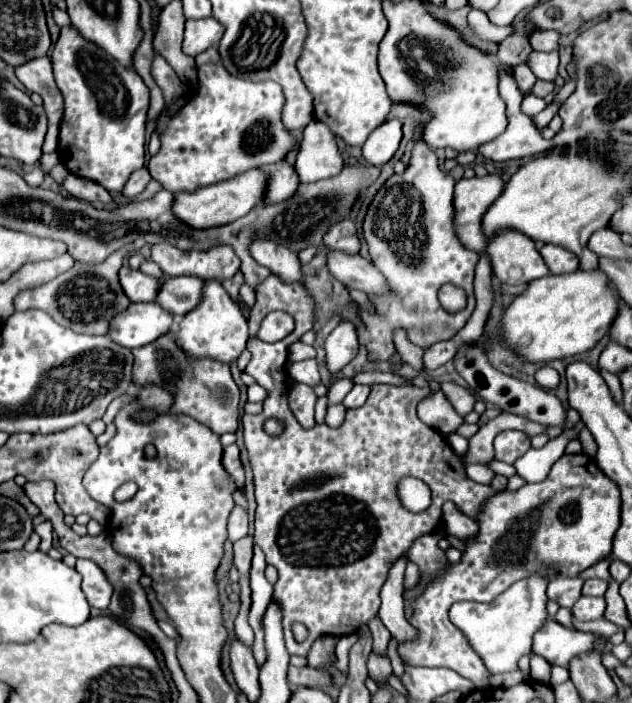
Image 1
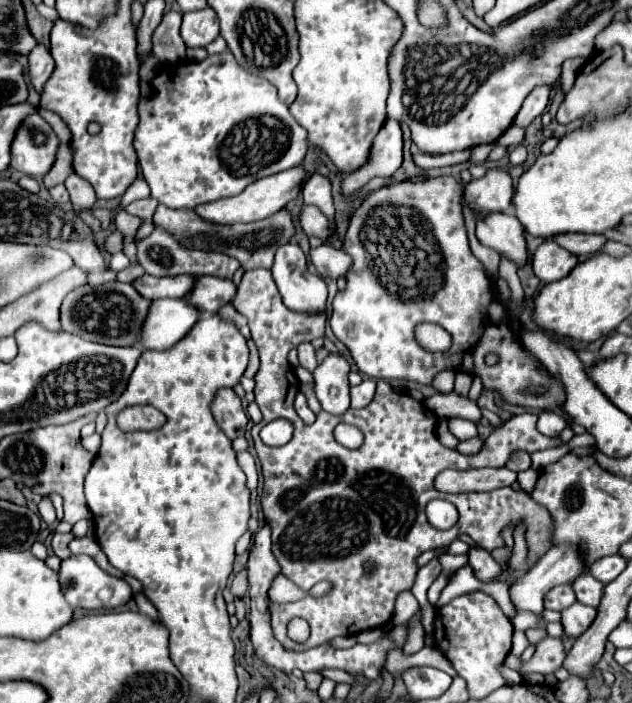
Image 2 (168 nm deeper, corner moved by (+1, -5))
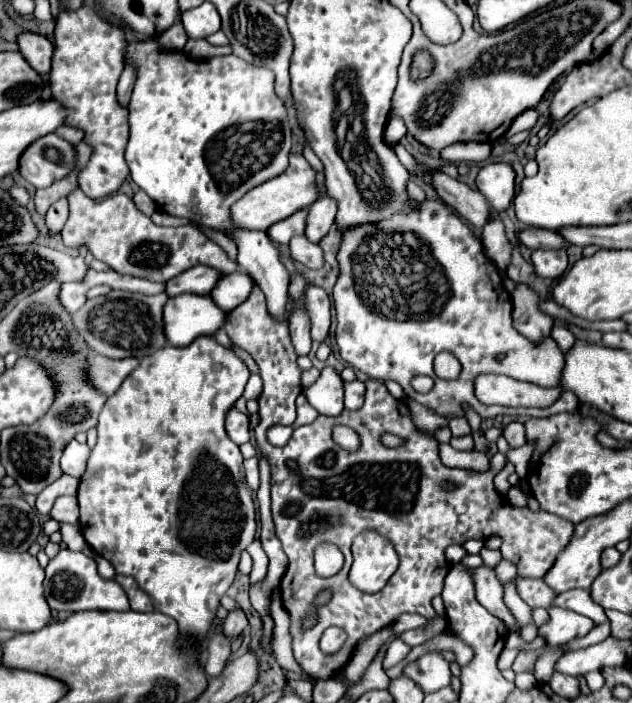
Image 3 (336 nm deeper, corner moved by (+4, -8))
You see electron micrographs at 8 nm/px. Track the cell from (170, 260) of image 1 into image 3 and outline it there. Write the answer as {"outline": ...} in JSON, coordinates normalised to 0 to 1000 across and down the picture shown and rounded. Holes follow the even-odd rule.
{"outline":[[[122,267],[106,279],[106,284],[109,313],[97,327],[100,347],[119,356],[125,350],[134,350],[153,370],[166,373],[176,384],[188,390],[220,393],[242,401],[264,401],[274,393],[315,376],[337,378],[353,390],[366,390],[375,384],[375,373],[369,373],[359,358],[340,344],[334,344],[321,330],[305,321],[245,321],[239,310],[220,302],[214,287],[191,273],[160,284],[147,284],[134,279],[128,267]]]}

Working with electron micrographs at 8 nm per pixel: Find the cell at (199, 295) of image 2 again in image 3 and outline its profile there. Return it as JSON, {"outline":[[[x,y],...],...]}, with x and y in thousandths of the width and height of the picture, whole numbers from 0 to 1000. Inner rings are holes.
{"outline":[[[369,387],[353,393],[343,407],[334,415],[334,424],[343,430],[343,435],[350,435],[353,441],[366,444],[369,438],[375,438],[381,430],[391,427],[394,415],[400,413],[403,401],[391,387]]]}

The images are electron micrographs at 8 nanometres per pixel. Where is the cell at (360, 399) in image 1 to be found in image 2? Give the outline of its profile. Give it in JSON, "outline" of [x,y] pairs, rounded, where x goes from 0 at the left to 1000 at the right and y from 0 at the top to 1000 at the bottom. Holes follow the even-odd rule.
{"outline":[[[579,539],[573,542],[566,550],[554,553],[554,568],[557,568],[557,582],[570,582],[576,576],[582,576],[592,565],[592,553],[595,553],[595,542],[592,539]]]}

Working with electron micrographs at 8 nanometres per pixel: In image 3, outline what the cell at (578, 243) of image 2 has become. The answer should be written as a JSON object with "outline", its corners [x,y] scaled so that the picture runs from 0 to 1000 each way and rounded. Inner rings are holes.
{"outline":[[[828,324],[818,333],[821,344],[831,347],[840,356],[850,353],[897,353],[897,344],[875,327],[862,327],[862,324]]]}

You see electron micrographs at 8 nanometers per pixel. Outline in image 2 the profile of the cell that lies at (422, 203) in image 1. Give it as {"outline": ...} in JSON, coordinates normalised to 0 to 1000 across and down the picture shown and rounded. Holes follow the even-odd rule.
{"outline":[[[680,252],[680,255],[671,255],[668,260],[652,260],[652,257],[636,257],[636,260],[623,260],[623,263],[614,263],[601,272],[592,272],[585,275],[576,289],[557,303],[554,309],[554,323],[551,323],[551,331],[547,331],[547,340],[544,340],[544,354],[547,360],[560,368],[560,377],[547,394],[551,405],[544,414],[538,414],[528,428],[525,428],[525,451],[522,451],[522,465],[528,471],[528,477],[554,496],[566,525],[582,533],[582,536],[595,536],[595,539],[630,539],[630,542],[661,542],[668,548],[680,548],[684,545],[684,536],[699,528],[699,525],[718,525],[718,528],[734,528],[734,531],[756,531],[763,536],[763,545],[766,550],[772,553],[782,553],[782,556],[791,556],[794,565],[810,573],[810,576],[829,576],[829,579],[848,579],[848,582],[870,582],[870,579],[883,579],[886,573],[892,573],[896,562],[892,562],[892,550],[883,539],[877,536],[861,536],[854,533],[848,525],[845,525],[845,514],[823,496],[823,491],[816,488],[813,482],[813,472],[807,464],[807,451],[801,448],[801,440],[797,434],[791,434],[791,428],[785,425],[782,420],[782,408],[778,408],[778,400],[769,394],[769,385],[766,385],[766,377],[747,363],[744,351],[741,351],[741,337],[737,337],[737,320],[734,320],[734,303],[731,303],[731,272],[734,272],[734,263],[725,260],[718,252]],[[665,457],[680,457],[680,459],[693,459],[699,462],[712,477],[715,477],[715,494],[703,502],[680,502],[680,499],[671,499],[668,494],[661,494],[661,488],[655,485],[655,462],[665,459]],[[774,502],[788,505],[788,516],[785,519],[769,519],[767,508]],[[842,548],[861,548],[861,553],[867,553],[867,559],[835,559],[835,553],[842,553]]]}

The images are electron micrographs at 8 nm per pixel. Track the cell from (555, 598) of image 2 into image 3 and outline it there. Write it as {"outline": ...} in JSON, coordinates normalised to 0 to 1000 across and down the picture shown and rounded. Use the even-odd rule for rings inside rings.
{"outline":[[[818,819],[815,836],[818,836],[818,845],[840,865],[872,865],[875,851],[881,848],[859,825],[843,825],[843,822],[824,822],[824,819]]]}

